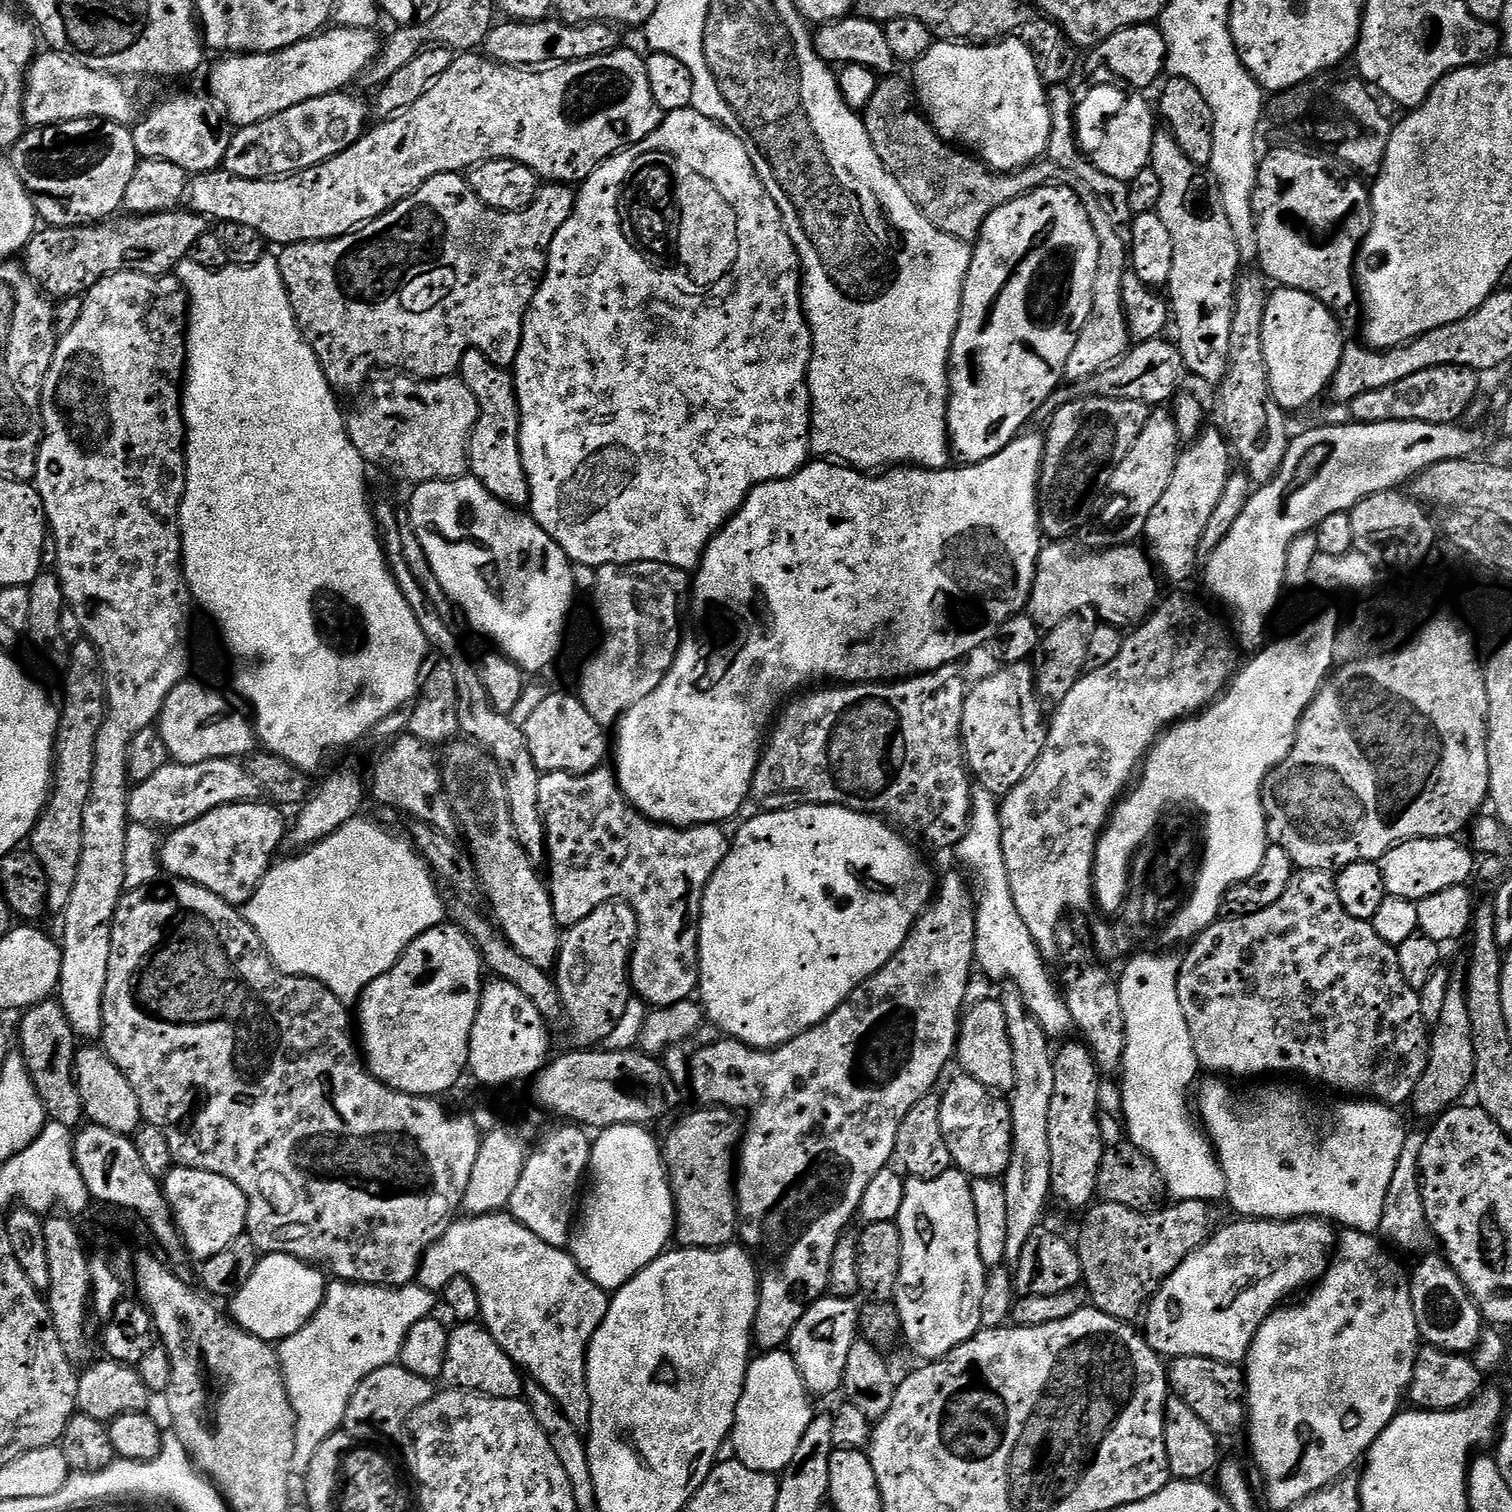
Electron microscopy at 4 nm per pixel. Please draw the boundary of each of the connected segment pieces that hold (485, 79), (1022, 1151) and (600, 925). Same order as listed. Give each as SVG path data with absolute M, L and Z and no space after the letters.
M621 46L615 52L608 52L604 56L548 66L543 70L511 68L505 64L499 64L497 60L490 60L483 54L460 54L453 59L450 70L446 70L446 74L442 74L442 78L438 78L438 82L434 82L430 86L430 90L426 90L426 94L422 94L422 98L418 98L418 102L414 102L414 106L410 106L398 116L393 116L391 120L369 127L363 138L354 146L350 146L350 150L342 150L342 154L338 154L318 166L303 168L302 171L295 172L293 176L282 176L275 180L247 180L232 176L223 170L202 172L191 181L187 199L190 201L191 211L208 217L209 221L242 222L242 226L254 226L254 230L258 230L258 234L262 234L265 240L273 245L283 246L285 244L304 244L308 240L337 240L339 236L345 236L347 232L355 232L357 228L362 228L371 220L376 220L382 214L386 214L395 204L417 192L430 178L447 172L464 174L475 168L476 165L486 163L487 160L517 160L522 162L522 166L530 166L530 170L534 170L541 181L576 186L583 182L603 160L610 158L620 149L627 148L630 144L642 142L647 136L654 134L654 130L660 124L662 113L658 102L654 102L654 94L650 94L650 78L646 78L644 61L643 55L639 56L638 53L631 52L627 46Z
M1008 990L1002 996L1004 1014L1006 1016L1006 1030L1010 1038L1010 1050L1014 1056L1014 1086L1008 1100L1010 1122L1012 1123L1012 1153L1008 1168L1002 1177L1006 1194L1006 1250L1004 1260L1015 1262L1022 1254L1022 1246L1026 1246L1026 1238L1034 1234L1036 1228L1041 1227L1044 1207L1052 1196L1052 1175L1050 1174L1050 1098L1054 1098L1054 1044L1044 1033L1040 1023L1026 1010L1019 992Z
M611 900L561 935L554 979L566 1005L567 1019L572 1019L572 1032L580 1043L577 1045L603 1045L600 1043L627 1014L628 999L634 996L628 979L628 961L637 934L638 922L632 907L624 900Z

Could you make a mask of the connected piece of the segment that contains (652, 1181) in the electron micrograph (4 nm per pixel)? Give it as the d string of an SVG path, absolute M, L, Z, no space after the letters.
M619 1124L618 1126L610 1126L609 1128L603 1129L603 1131L597 1135L600 1137L595 1137L595 1139L592 1140L592 1157L588 1159L588 1170L586 1173L587 1179L589 1181L592 1179L592 1185L590 1185L589 1188L587 1185L586 1191L583 1193L582 1207L579 1209L578 1219L575 1221L574 1231L570 1236L570 1251L576 1260L576 1265L579 1266L599 1288L605 1290L615 1290L621 1288L623 1284L629 1284L646 1265L650 1262L654 1262L661 1256L665 1249L669 1247L670 1241L674 1236L676 1207L672 1201L672 1191L668 1185L668 1174L664 1167L662 1148L658 1140L655 1140L648 1132L651 1131L649 1131L647 1127L639 1124Z

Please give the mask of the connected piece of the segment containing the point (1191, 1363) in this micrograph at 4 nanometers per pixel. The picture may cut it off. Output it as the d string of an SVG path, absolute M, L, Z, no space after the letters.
M1177 1356L1167 1365L1168 1387L1171 1395L1177 1400L1186 1402L1206 1426L1210 1426L1212 1433L1217 1438L1224 1436L1236 1436L1245 1431L1246 1428L1246 1385L1244 1373L1235 1364L1223 1364L1221 1360L1214 1358L1202 1358L1201 1356Z

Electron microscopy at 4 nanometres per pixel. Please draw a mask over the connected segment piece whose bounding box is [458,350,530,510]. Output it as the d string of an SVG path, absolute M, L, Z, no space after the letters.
M475 350L467 352L460 363L459 379L474 394L480 407L476 429L468 444L468 467L471 479L477 480L494 498L517 510L523 509L530 498L526 470L522 466L520 449L520 407L516 397L516 381L507 368L500 368Z

